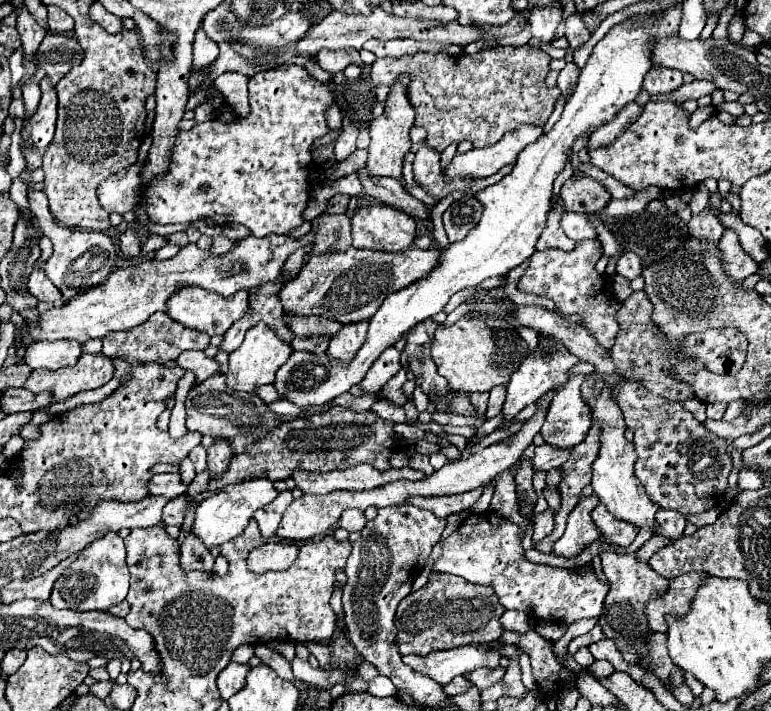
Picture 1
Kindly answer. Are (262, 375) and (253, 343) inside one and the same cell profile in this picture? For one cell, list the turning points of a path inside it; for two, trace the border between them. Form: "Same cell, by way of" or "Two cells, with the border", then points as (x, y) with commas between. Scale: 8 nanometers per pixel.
Same cell, by way of (259, 359)

